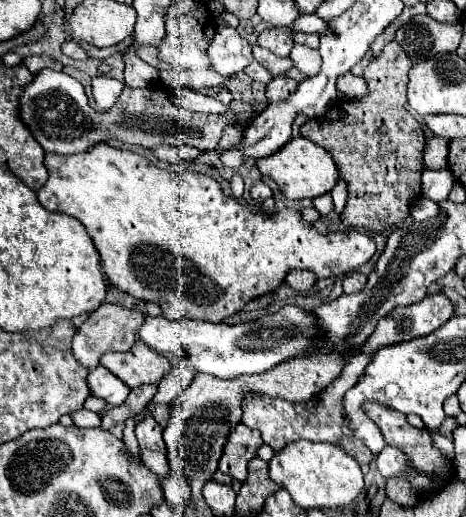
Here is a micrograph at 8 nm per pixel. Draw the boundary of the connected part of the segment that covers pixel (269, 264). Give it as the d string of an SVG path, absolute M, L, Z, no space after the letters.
M96 143L96 145L90 147L90 151L82 151L78 155L46 153L44 165L46 165L50 177L48 177L46 185L38 191L38 201L42 203L42 207L46 207L48 211L60 211L60 213L66 213L70 217L76 217L86 227L88 235L92 237L92 241L94 241L94 245L100 253L102 271L106 273L110 285L114 285L116 289L120 289L120 291L124 291L124 293L128 293L136 299L158 303L164 311L164 317L168 317L168 319L198 319L198 321L222 323L226 317L232 317L234 313L238 313L248 301L252 301L260 295L268 295L268 293L276 291L290 269L310 269L318 279L320 277L339 276L350 273L350 271L356 271L366 261L370 261L372 255L376 253L376 241L368 233L360 233L360 231L352 229L352 231L338 231L338 233L322 235L312 225L308 225L300 219L300 211L292 211L292 209L282 209L274 217L264 217L262 213L252 213L244 205L240 205L234 197L224 193L220 183L214 181L208 175L188 171L188 169L180 169L180 171L158 169L146 157L142 157L134 151L124 151L124 149L110 147L108 143Z

